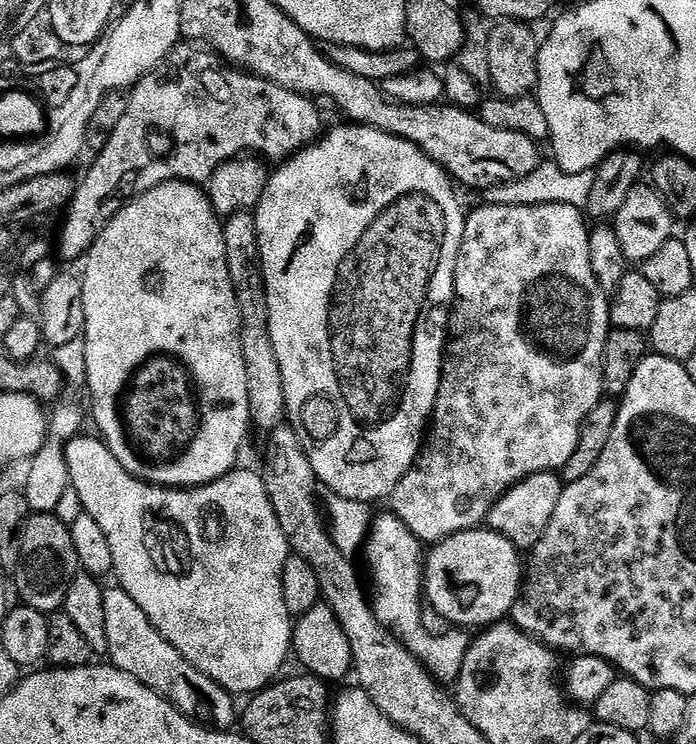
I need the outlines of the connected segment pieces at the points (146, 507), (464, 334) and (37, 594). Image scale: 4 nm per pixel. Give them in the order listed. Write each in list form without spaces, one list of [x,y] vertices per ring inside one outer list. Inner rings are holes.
[[[81,434],[71,440],[65,449],[68,479],[74,496],[76,492],[77,498],[80,499],[79,507],[92,515],[94,522],[102,526],[106,538],[110,538],[110,554],[114,554],[112,571],[115,579],[120,579],[117,580],[119,587],[124,588],[126,594],[130,594],[130,598],[138,602],[138,606],[142,606],[142,614],[150,618],[162,638],[166,638],[166,642],[170,642],[170,646],[174,646],[174,650],[178,650],[178,654],[182,654],[186,662],[190,662],[195,668],[202,670],[202,674],[218,682],[218,686],[233,694],[255,694],[268,687],[281,675],[280,667],[287,662],[288,656],[290,660],[294,618],[286,610],[286,598],[282,598],[282,574],[290,555],[288,539],[286,534],[282,534],[282,526],[278,526],[278,514],[274,514],[274,506],[268,497],[268,487],[264,484],[263,475],[259,471],[233,470],[221,480],[201,484],[198,488],[164,488],[160,484],[147,484],[145,480],[139,480],[129,474],[122,462],[118,462],[118,458],[114,458],[112,451],[104,445],[103,439],[92,436]]]
[[[487,202],[481,204],[481,208],[476,208],[473,212],[469,211],[464,221],[464,237],[462,238],[462,246],[460,247],[458,262],[456,263],[456,298],[452,302],[452,310],[448,317],[444,368],[440,371],[440,385],[438,386],[438,394],[436,395],[436,404],[432,407],[430,427],[427,429],[426,435],[422,441],[420,455],[417,456],[416,461],[412,463],[412,469],[400,479],[398,486],[390,497],[390,503],[392,503],[392,506],[390,506],[391,511],[401,518],[402,522],[409,527],[409,530],[412,531],[420,541],[428,546],[435,546],[448,536],[464,532],[468,528],[483,525],[485,521],[487,521],[490,510],[500,501],[500,497],[505,496],[519,480],[525,480],[527,476],[533,476],[539,472],[556,472],[557,470],[563,470],[566,466],[566,462],[570,462],[570,454],[574,454],[574,450],[578,446],[580,424],[586,418],[586,414],[590,414],[590,410],[594,410],[594,406],[598,406],[598,402],[605,399],[606,396],[604,391],[604,351],[606,350],[606,338],[612,328],[612,306],[609,293],[602,290],[598,278],[594,278],[594,266],[590,266],[590,246],[588,245],[588,233],[590,228],[589,225],[584,225],[584,220],[586,221],[585,213],[574,206],[562,204],[534,206],[506,206],[505,204],[489,204]]]
[[[50,512],[29,515],[20,535],[20,564],[14,573],[14,592],[20,595],[19,603],[45,614],[63,609],[66,590],[70,590],[70,582],[81,571],[71,527],[58,517]]]

